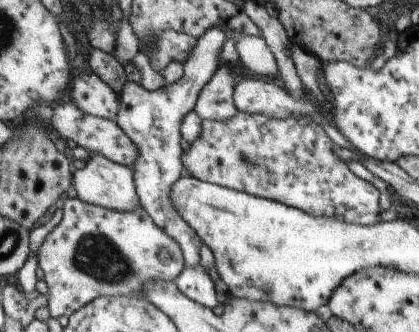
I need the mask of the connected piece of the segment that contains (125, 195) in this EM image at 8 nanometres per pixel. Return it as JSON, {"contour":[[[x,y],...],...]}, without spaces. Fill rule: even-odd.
{"contour":[[[90,153],[85,162],[86,165],[82,169],[73,169],[70,175],[70,184],[76,192],[77,199],[113,211],[132,211],[134,205],[139,204],[132,185],[132,168],[113,163],[96,153]]]}

